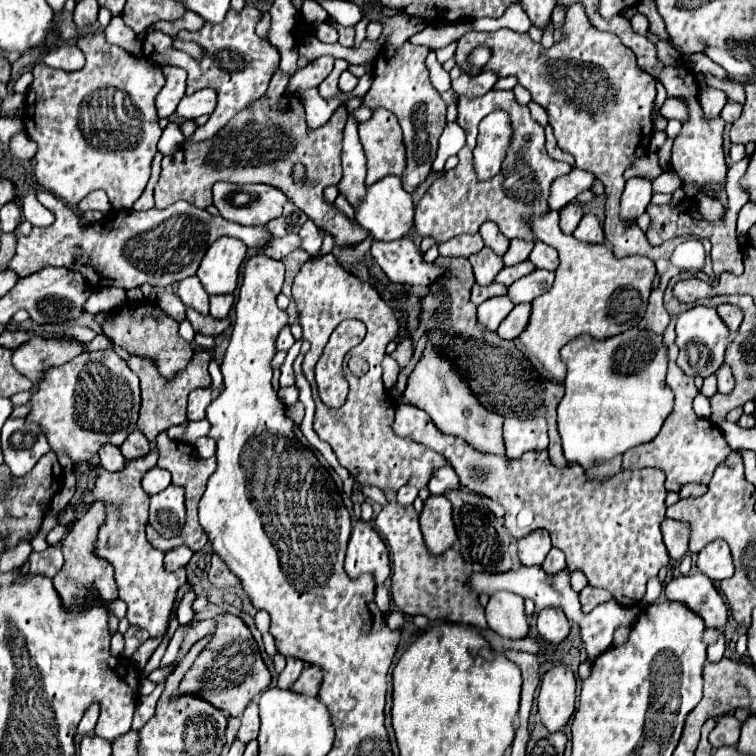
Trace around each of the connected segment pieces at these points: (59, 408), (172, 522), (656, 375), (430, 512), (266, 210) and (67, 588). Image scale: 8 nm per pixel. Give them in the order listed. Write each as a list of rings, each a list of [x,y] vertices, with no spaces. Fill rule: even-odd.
[[[113,351],[81,353],[61,367],[45,371],[45,377],[31,397],[31,413],[27,419],[41,425],[49,435],[53,451],[65,451],[73,463],[87,463],[95,459],[97,451],[105,443],[121,445],[135,429],[141,397],[139,379],[127,367],[127,363]]]
[[[169,485],[151,497],[149,525],[163,537],[173,537],[181,531],[185,523],[185,503],[183,487]]]
[[[637,327],[603,341],[591,335],[579,335],[561,349],[561,357],[567,363],[567,379],[563,383],[565,397],[557,407],[557,425],[567,461],[591,467],[597,459],[611,459],[657,437],[673,411],[673,391],[665,385],[667,347],[661,335]]]
[[[431,495],[425,501],[419,525],[425,545],[433,555],[441,555],[457,541],[457,531],[451,519],[451,503],[443,495]]]
[[[213,185],[213,205],[219,213],[239,225],[267,225],[279,217],[287,195],[269,185]]]
[[[93,505],[91,509],[85,511],[85,515],[81,515],[73,527],[69,529],[65,541],[61,543],[61,551],[65,555],[65,565],[61,567],[61,571],[57,573],[57,577],[53,577],[53,587],[63,603],[65,609],[71,607],[79,607],[79,609],[87,609],[97,605],[93,601],[93,597],[99,597],[103,603],[115,601],[117,599],[117,587],[115,587],[115,577],[113,577],[113,567],[109,563],[105,563],[103,559],[97,559],[97,555],[93,555],[93,537],[97,535],[99,525],[105,519],[105,507],[103,505]],[[89,589],[95,595],[87,595]]]

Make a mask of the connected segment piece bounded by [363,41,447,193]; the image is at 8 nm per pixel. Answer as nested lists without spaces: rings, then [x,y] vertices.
[[[409,41],[397,49],[383,47],[373,67],[373,87],[363,99],[363,103],[369,109],[385,107],[393,111],[395,117],[399,119],[399,125],[403,129],[403,143],[407,151],[407,167],[401,175],[401,181],[407,193],[413,193],[429,177],[431,163],[437,153],[437,141],[439,135],[443,133],[443,123],[445,123],[447,105],[429,81],[429,69],[425,65],[427,55],[429,55],[427,47],[417,47],[411,45]]]

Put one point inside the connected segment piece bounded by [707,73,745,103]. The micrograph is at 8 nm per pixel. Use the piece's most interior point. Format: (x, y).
(734, 89)

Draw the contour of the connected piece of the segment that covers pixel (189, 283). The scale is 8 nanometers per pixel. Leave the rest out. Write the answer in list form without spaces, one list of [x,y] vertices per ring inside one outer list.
[[[187,277],[179,283],[179,289],[177,289],[181,301],[185,303],[185,307],[191,307],[203,315],[209,313],[209,295],[205,293],[201,281],[197,277]]]

